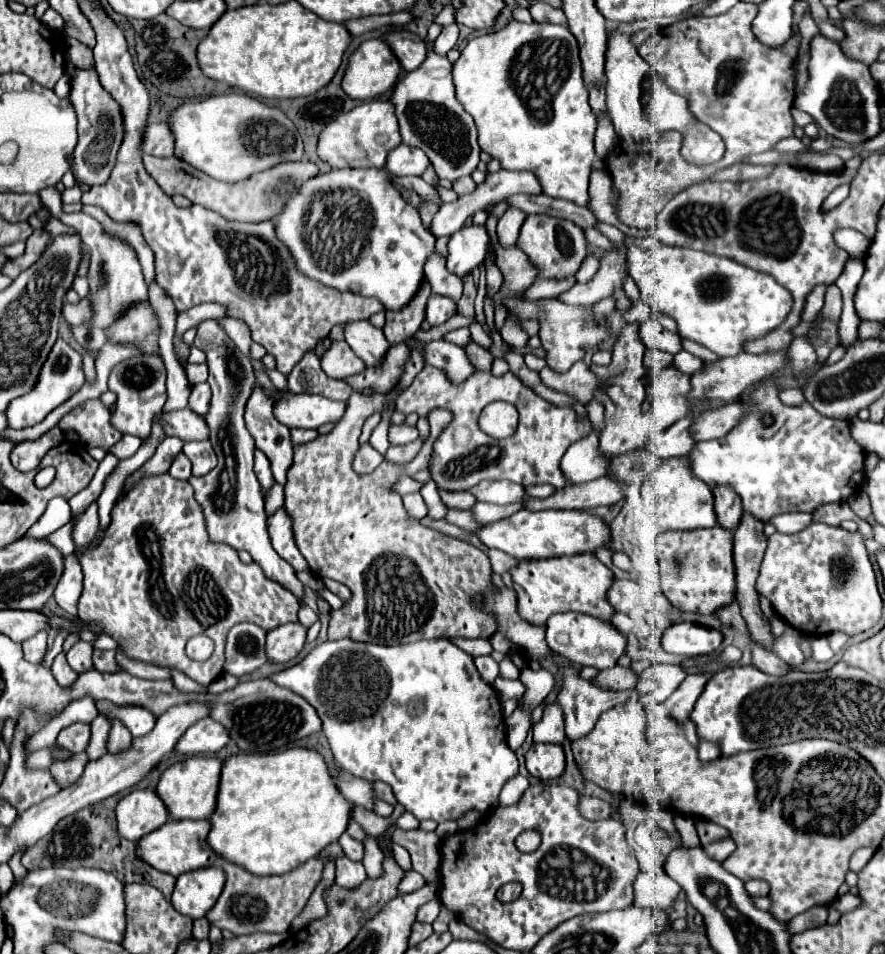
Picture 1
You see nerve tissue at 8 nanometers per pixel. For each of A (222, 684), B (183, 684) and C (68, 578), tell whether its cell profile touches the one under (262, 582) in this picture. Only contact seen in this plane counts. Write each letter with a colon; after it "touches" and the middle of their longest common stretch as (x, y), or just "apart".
A: touches (215, 679)
B: touches (188, 675)
C: touches (81, 585)

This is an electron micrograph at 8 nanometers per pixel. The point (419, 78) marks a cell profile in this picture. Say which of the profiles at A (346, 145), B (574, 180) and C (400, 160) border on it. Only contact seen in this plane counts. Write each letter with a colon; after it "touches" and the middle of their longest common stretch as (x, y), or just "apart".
A: touches (397, 119)
B: touches (464, 108)
C: touches (420, 149)

